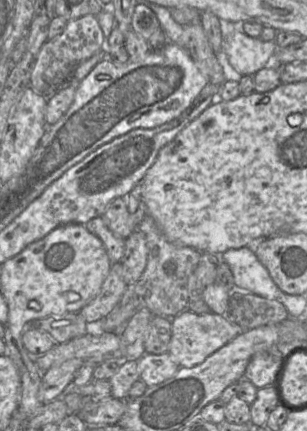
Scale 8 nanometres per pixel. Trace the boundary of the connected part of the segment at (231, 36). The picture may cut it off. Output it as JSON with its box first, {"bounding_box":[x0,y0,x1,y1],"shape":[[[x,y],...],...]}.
{"bounding_box":[223,24,278,76],"shape":[[[224,24],[223,38],[225,58],[239,76],[253,76],[269,66],[278,49],[275,40],[250,37],[234,24]]]}

